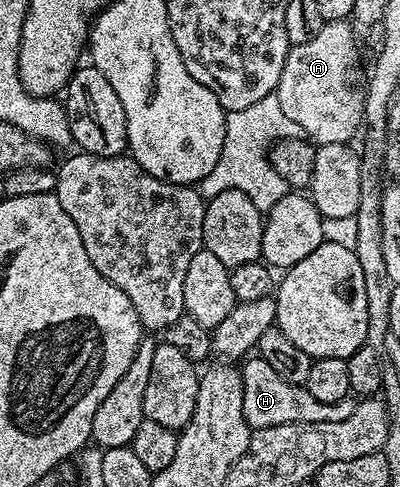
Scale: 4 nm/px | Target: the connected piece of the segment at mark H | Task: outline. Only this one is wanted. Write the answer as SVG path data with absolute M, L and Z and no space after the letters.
M249 357L240 364L243 381L243 417L250 428L270 427L271 425L287 425L288 423L330 423L343 421L343 417L351 417L355 403L352 398L334 403L315 401L311 393L300 383L288 383L267 365L260 357Z

